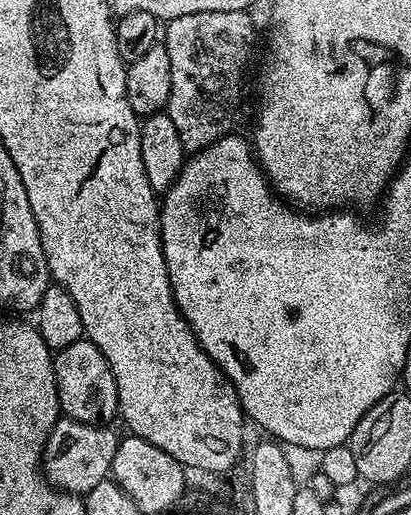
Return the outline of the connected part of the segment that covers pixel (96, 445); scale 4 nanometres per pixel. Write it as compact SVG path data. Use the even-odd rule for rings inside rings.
M63 416L52 427L52 431L46 440L46 446L42 452L42 476L63 493L84 495L96 487L96 483L107 480L110 477L112 459L116 459L116 447L118 446L119 434L114 434L106 425L89 425L73 421L70 417Z

